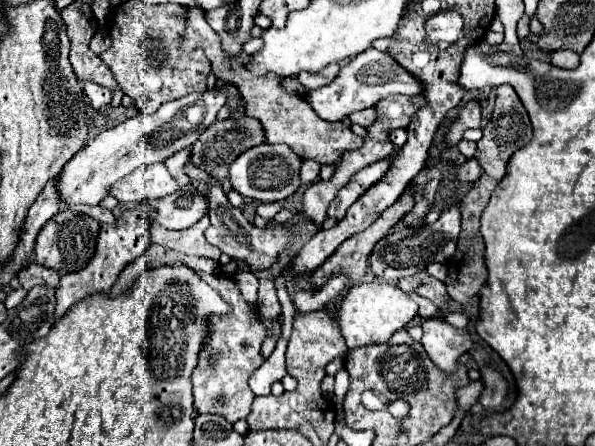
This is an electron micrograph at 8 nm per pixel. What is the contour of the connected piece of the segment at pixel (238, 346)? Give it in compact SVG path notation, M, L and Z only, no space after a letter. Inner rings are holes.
M202 274L202 280L210 284L234 310L228 316L214 316L212 318L212 334L206 348L200 352L200 362L192 376L194 386L194 405L198 415L218 414L224 416L230 424L236 420L244 420L250 414L250 406L254 400L254 394L248 386L248 378L264 358L260 356L260 344L266 338L262 320L258 312L252 312L246 300L242 298L234 278L228 278L224 274ZM215 398L222 398L222 405L213 403Z

